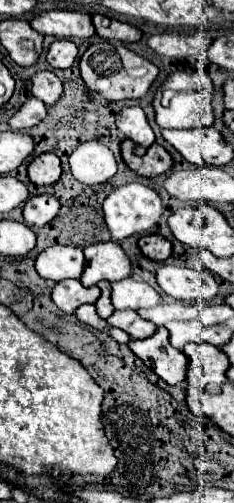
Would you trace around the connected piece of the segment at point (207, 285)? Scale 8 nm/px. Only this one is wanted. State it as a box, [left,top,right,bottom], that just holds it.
[157,266,217,302]

